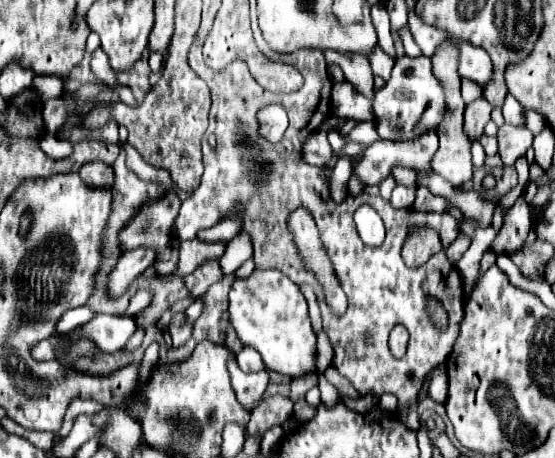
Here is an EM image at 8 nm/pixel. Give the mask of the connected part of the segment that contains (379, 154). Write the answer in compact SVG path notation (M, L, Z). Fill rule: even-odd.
M425 131L423 135L419 135L419 139L411 139L411 141L383 141L381 139L381 141L377 141L377 143L373 143L373 145L367 147L363 159L355 165L353 175L357 175L363 185L377 185L383 179L387 179L387 173L397 163L403 163L403 165L407 165L411 169L431 171L431 157L435 155L438 144L437 131Z

